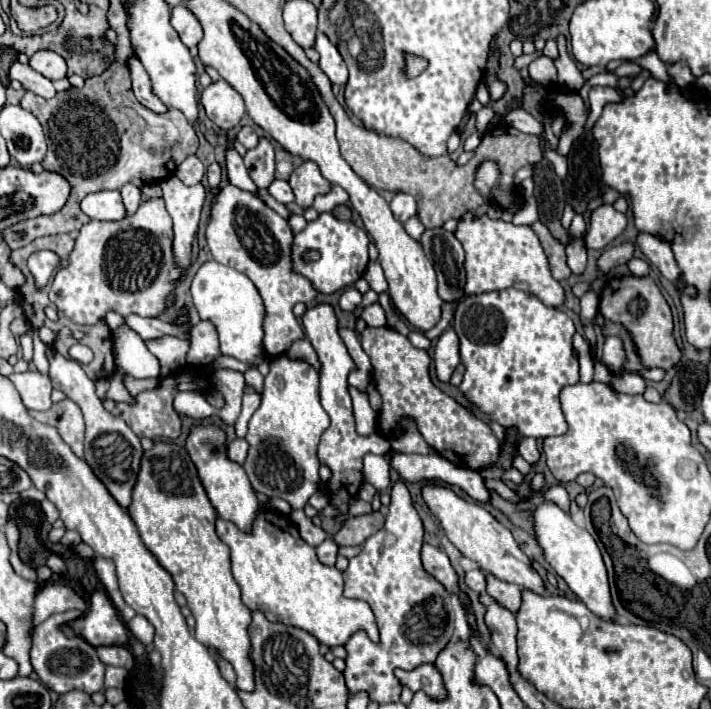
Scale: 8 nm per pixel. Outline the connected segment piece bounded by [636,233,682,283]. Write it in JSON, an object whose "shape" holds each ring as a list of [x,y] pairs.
{"shape":[[[640,233],[640,235],[636,237],[636,245],[638,245],[640,251],[646,255],[646,259],[660,269],[660,273],[662,273],[668,281],[676,283],[676,281],[682,277],[680,269],[676,267],[672,249],[670,249],[670,245],[668,245],[666,241],[662,241],[662,239],[654,237],[654,235],[648,235],[648,233]]]}

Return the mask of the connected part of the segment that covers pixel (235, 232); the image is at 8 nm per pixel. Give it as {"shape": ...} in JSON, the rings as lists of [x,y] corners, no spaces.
{"shape":[[[232,183],[222,187],[220,197],[212,209],[212,223],[206,229],[206,241],[212,257],[240,273],[244,273],[258,289],[264,301],[264,349],[270,357],[286,353],[292,341],[302,339],[302,325],[296,321],[292,307],[298,301],[308,301],[316,297],[316,289],[306,277],[292,273],[290,263],[290,243],[292,231],[284,217],[272,211],[254,193],[244,191]]]}

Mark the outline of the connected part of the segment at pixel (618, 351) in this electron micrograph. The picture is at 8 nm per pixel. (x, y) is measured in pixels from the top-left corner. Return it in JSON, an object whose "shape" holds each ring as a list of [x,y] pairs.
{"shape":[[[618,337],[604,339],[604,363],[610,371],[620,369],[624,365],[624,349]]]}

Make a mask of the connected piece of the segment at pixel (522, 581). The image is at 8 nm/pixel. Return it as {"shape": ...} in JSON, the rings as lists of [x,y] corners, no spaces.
{"shape":[[[434,481],[422,485],[422,497],[424,497],[428,509],[440,521],[440,525],[442,525],[444,533],[448,535],[448,539],[452,541],[452,545],[462,555],[476,561],[480,565],[480,569],[490,571],[500,581],[516,583],[522,589],[530,589],[534,593],[544,593],[544,583],[542,583],[540,575],[532,569],[528,557],[520,551],[512,533],[504,525],[500,525],[484,507],[464,501],[448,485],[440,485],[440,483],[434,483]]]}

